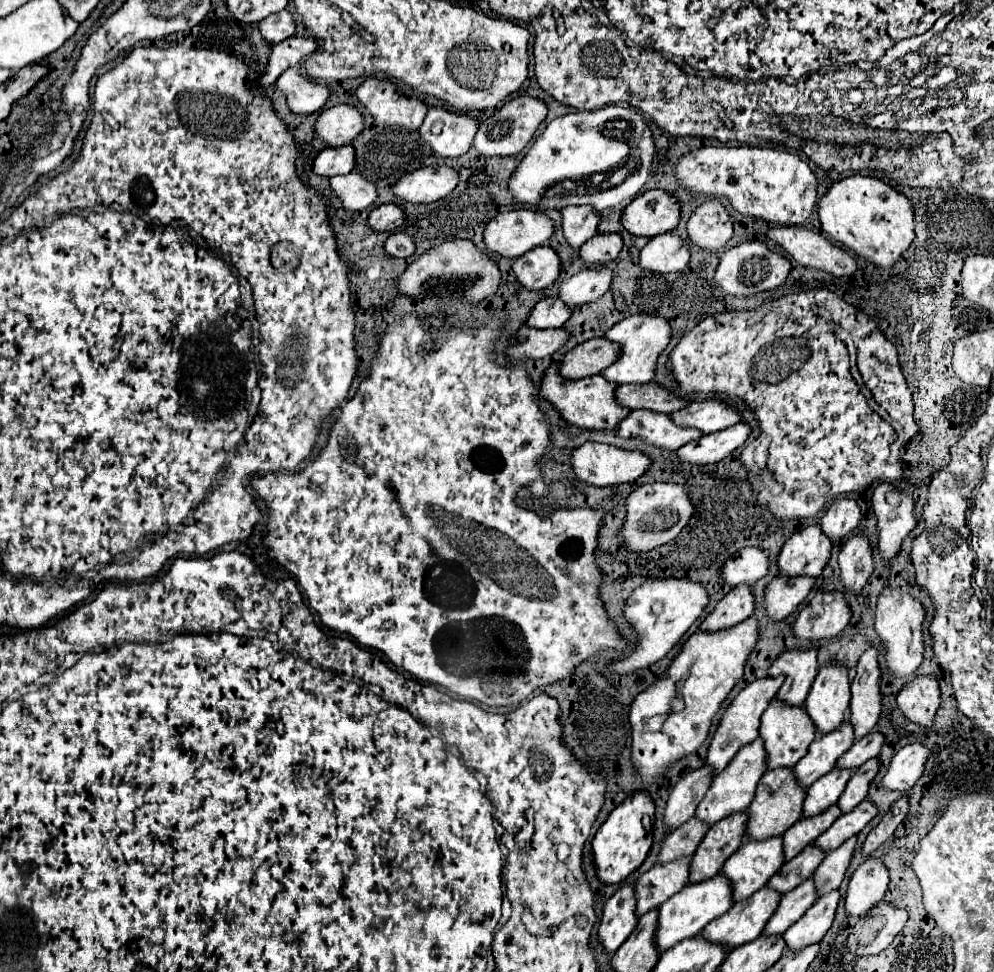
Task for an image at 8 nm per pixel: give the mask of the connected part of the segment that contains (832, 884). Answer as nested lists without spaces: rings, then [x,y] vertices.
[[[857,836],[845,840],[837,850],[829,852],[825,856],[825,860],[819,864],[819,868],[813,872],[815,884],[817,884],[817,894],[823,896],[835,888],[839,888],[839,884],[843,882],[847,868],[851,864],[853,858],[853,850],[857,844]]]

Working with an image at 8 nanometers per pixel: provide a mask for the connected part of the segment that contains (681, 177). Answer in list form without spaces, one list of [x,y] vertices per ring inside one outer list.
[[[699,148],[697,152],[685,154],[677,162],[675,178],[679,186],[691,192],[729,200],[737,212],[763,218],[767,222],[791,226],[801,224],[811,216],[817,204],[817,178],[813,176],[807,162],[803,162],[797,154],[769,148]]]

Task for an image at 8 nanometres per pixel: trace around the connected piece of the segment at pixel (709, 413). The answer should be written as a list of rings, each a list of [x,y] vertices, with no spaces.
[[[719,398],[691,402],[683,410],[673,412],[671,418],[679,426],[695,426],[695,428],[703,430],[703,434],[719,432],[719,430],[725,430],[725,428],[741,422],[741,414],[737,412],[737,408]]]

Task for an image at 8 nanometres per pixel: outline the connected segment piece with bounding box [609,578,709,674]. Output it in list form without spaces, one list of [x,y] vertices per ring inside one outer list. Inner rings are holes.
[[[655,578],[639,586],[627,600],[623,612],[625,620],[637,632],[637,646],[629,656],[611,662],[609,670],[617,674],[627,674],[639,668],[647,668],[653,662],[659,662],[703,614],[707,604],[709,592],[705,590],[705,586],[701,582],[693,582],[687,578]]]

